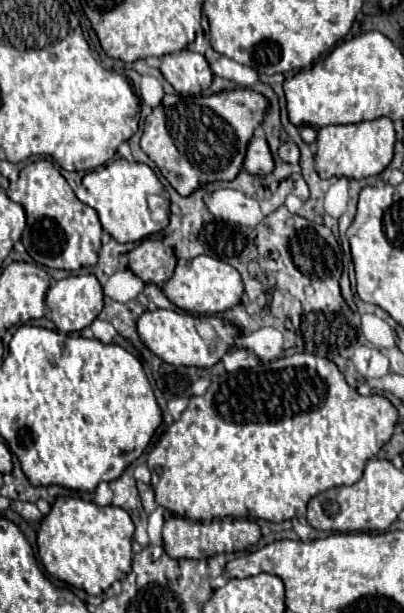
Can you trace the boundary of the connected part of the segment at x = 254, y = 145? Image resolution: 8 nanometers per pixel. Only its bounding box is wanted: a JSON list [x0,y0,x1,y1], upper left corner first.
[245,128,275,176]

